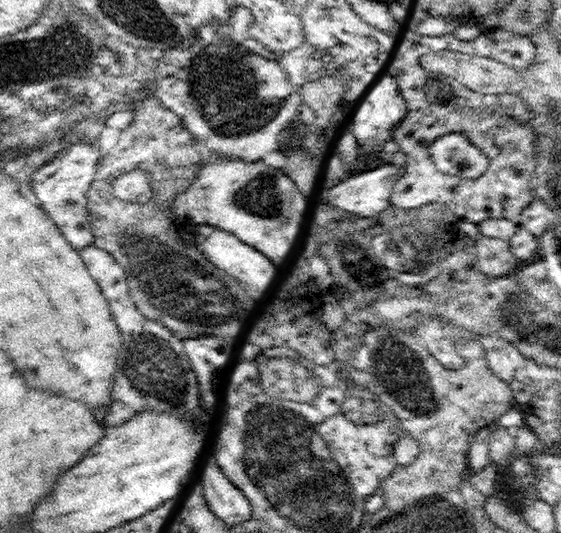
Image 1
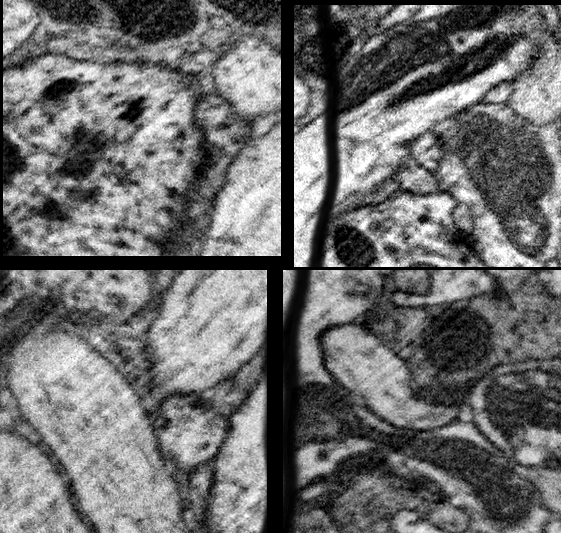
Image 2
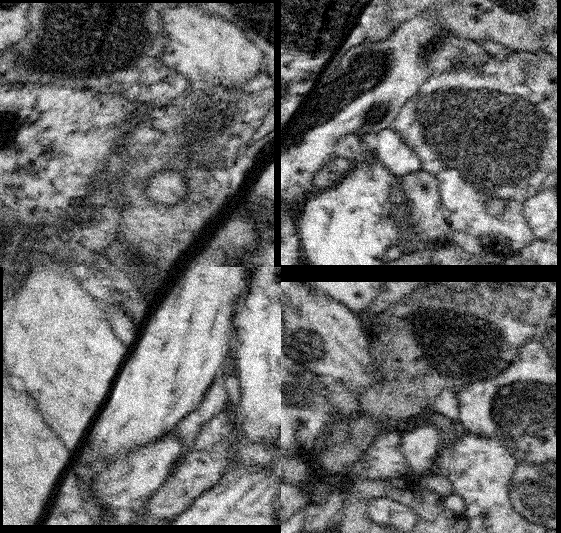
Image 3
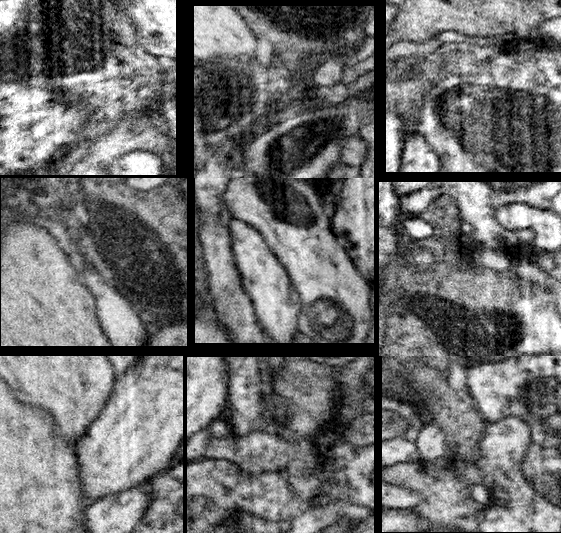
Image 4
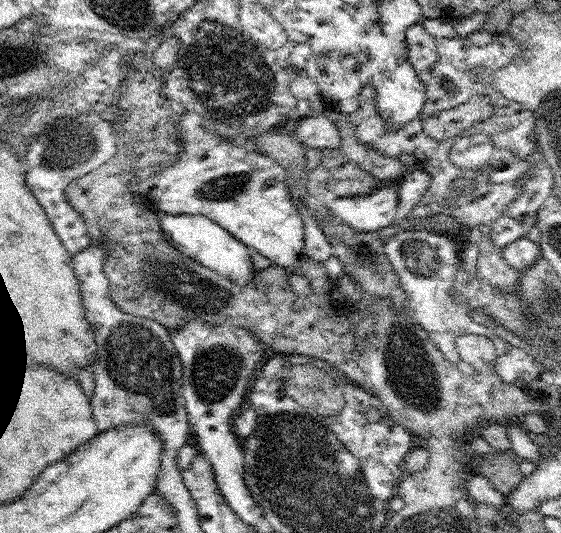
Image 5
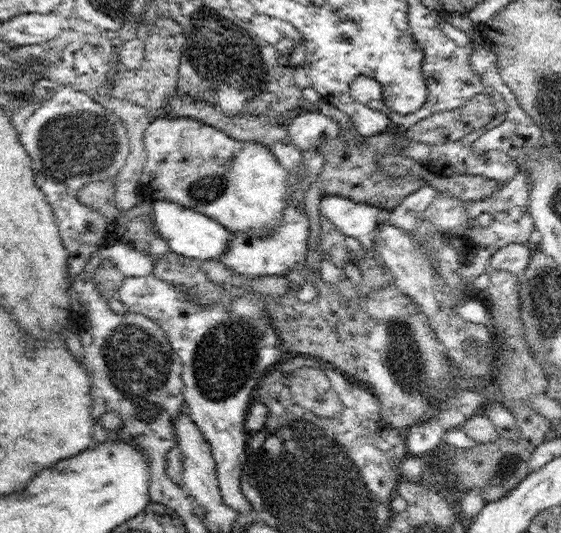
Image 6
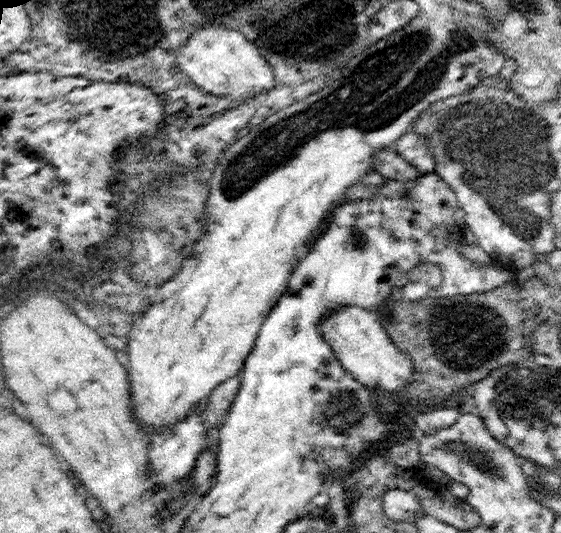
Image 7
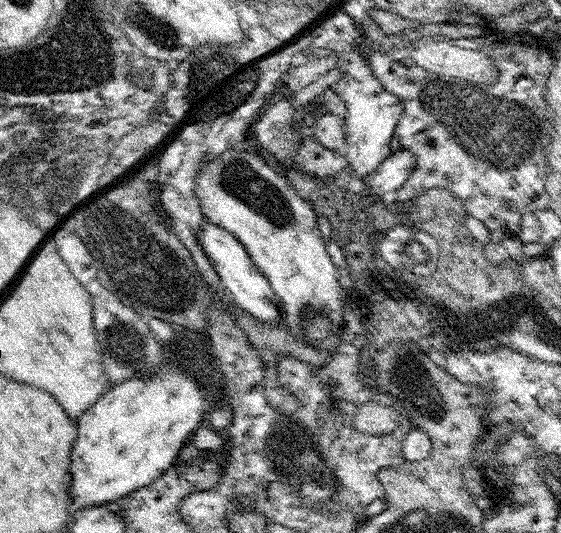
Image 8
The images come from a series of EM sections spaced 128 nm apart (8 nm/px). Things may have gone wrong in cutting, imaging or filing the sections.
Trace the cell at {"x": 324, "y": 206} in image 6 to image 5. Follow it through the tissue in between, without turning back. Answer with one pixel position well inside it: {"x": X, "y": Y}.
{"x": 367, "y": 213}

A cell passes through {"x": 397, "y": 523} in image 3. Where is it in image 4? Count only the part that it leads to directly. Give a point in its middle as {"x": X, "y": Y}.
{"x": 221, "y": 99}

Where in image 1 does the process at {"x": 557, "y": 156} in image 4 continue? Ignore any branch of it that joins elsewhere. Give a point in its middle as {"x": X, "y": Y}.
{"x": 501, "y": 127}

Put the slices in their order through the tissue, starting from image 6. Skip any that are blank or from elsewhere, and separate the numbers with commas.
6, 5, 1, 8, 4, 3, 7, 2

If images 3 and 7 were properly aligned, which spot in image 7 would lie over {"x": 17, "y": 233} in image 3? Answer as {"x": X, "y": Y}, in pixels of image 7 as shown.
{"x": 16, "y": 226}

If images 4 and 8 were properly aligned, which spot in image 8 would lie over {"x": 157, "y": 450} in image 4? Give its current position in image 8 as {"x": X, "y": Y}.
{"x": 156, "y": 445}

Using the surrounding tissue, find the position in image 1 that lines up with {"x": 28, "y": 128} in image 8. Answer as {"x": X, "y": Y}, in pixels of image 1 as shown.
{"x": 23, "y": 120}

